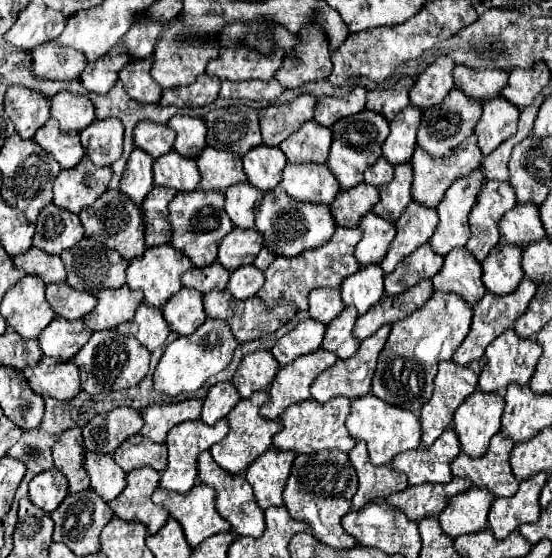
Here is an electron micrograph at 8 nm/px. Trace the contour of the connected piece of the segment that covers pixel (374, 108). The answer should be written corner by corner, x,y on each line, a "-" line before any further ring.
405,76
401,78
401,92
391,88
383,88
383,90
371,90
367,92
367,110
371,112
379,112
383,114
389,122
393,120
393,116
403,110
409,104
409,90
413,88
415,80

